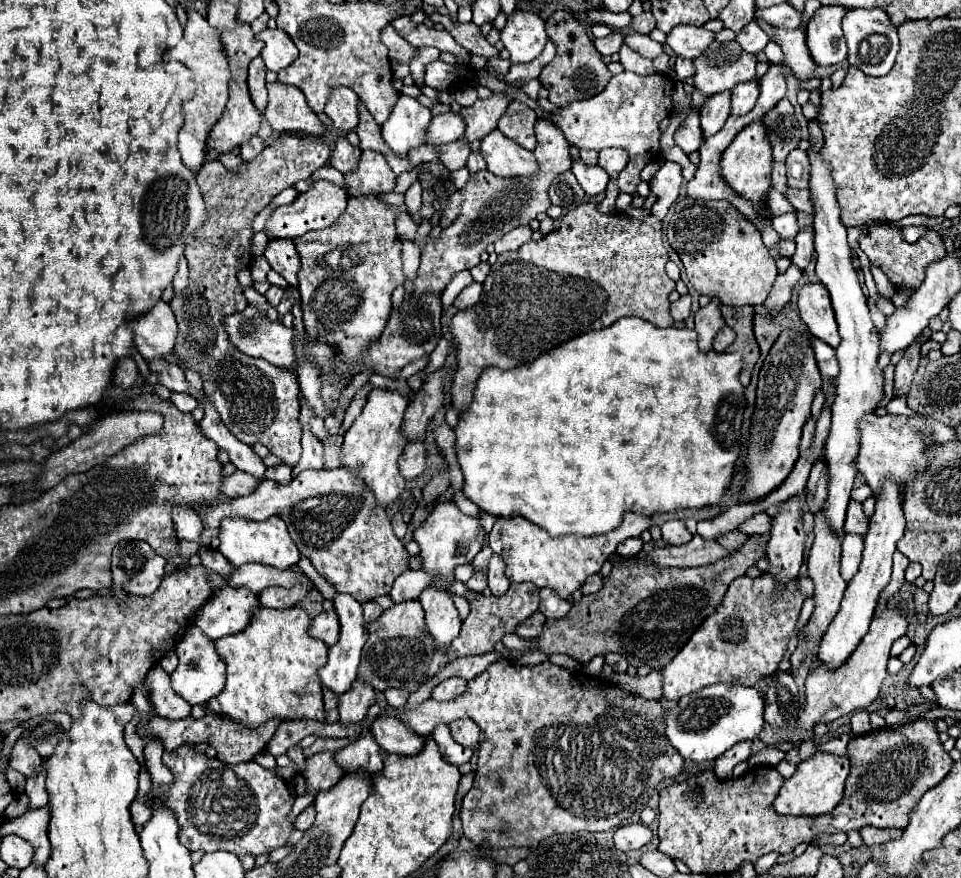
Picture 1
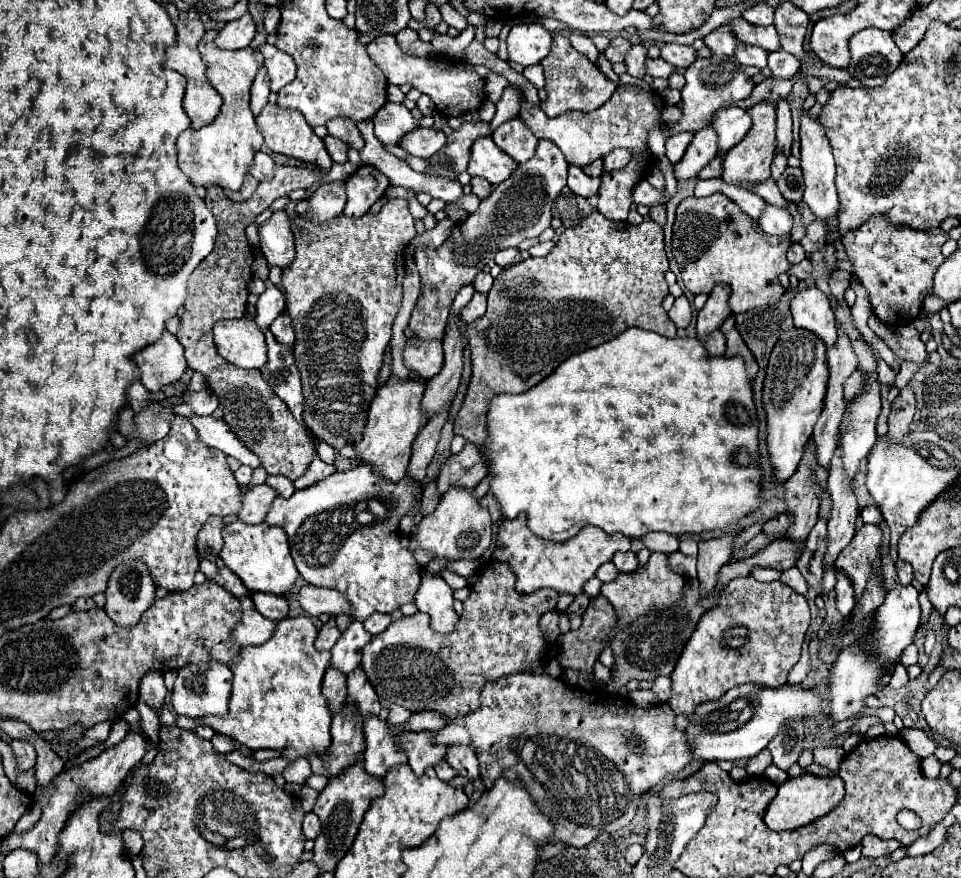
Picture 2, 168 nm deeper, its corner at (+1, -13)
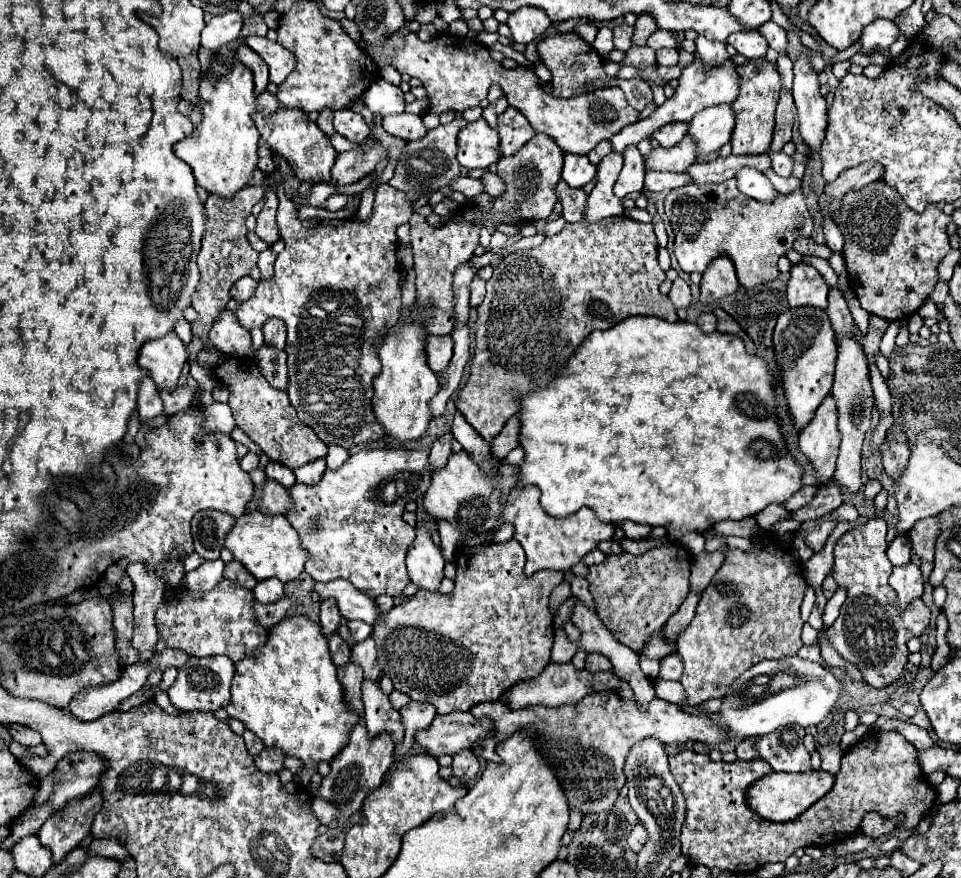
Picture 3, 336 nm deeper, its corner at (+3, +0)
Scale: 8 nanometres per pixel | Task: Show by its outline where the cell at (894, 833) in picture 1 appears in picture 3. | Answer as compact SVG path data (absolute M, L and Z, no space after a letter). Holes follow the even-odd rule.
M868 812L860 824L860 832L864 836L870 836L870 838L882 838L882 836L888 836L894 832L896 828L896 822L902 820L904 816L900 814L896 820L888 820L876 812Z

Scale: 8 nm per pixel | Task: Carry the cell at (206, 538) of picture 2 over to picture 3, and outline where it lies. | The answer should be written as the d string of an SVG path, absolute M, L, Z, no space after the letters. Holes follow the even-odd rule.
M202 510L192 518L192 536L194 550L206 558L220 558L226 532L234 526L234 518L218 510Z

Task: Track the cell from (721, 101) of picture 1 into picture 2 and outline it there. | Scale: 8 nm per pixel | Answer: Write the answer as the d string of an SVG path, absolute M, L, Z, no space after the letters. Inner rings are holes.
M706 127L706 131L698 131L684 157L674 165L674 177L678 181L690 181L698 177L700 169L706 167L716 157L716 153L718 147L714 143L714 131L710 131L710 127Z

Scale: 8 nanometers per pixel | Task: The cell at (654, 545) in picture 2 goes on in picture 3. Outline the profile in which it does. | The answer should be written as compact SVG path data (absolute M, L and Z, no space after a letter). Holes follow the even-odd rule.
M630 520L622 522L620 526L622 526L622 530L626 532L626 538L632 538L632 540L644 540L644 538L648 538L650 532L652 532L652 526L644 526L644 524L630 522Z

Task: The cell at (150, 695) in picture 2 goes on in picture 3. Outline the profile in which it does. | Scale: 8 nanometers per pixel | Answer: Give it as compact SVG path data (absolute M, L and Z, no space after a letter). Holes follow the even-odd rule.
M142 562L128 564L128 576L134 582L134 636L132 646L138 650L138 662L148 662L156 652L158 632L154 626L154 612L164 600L166 586L156 578L150 566Z

